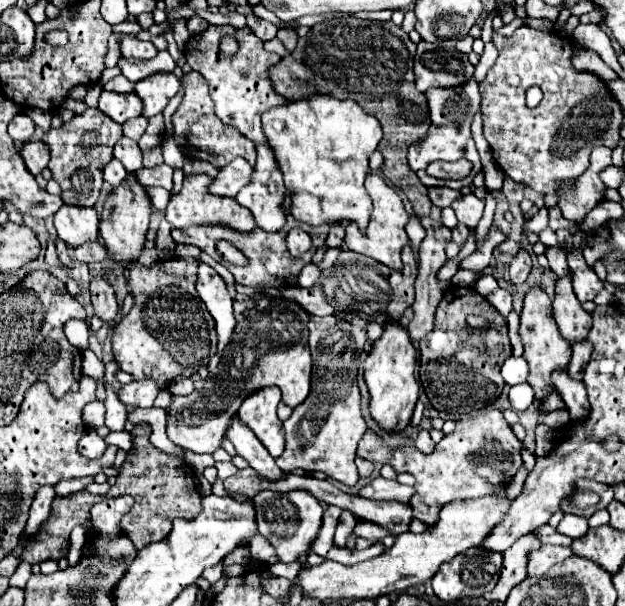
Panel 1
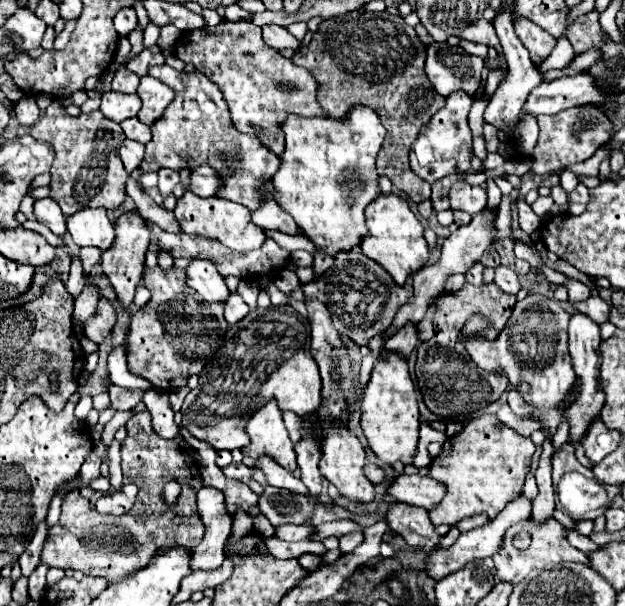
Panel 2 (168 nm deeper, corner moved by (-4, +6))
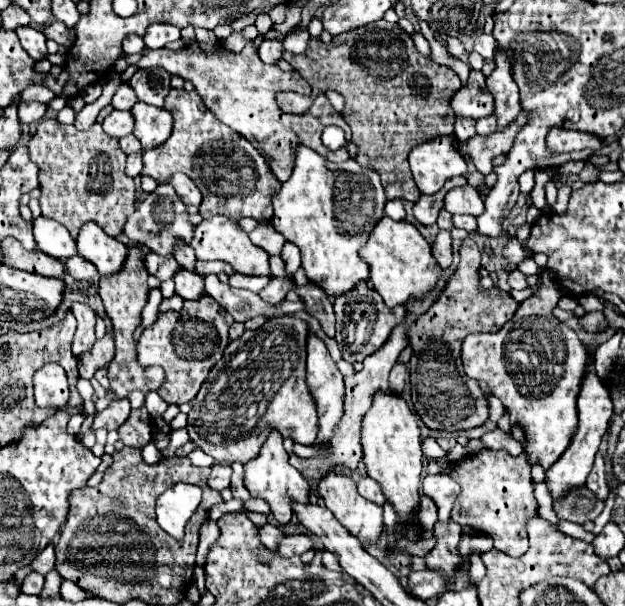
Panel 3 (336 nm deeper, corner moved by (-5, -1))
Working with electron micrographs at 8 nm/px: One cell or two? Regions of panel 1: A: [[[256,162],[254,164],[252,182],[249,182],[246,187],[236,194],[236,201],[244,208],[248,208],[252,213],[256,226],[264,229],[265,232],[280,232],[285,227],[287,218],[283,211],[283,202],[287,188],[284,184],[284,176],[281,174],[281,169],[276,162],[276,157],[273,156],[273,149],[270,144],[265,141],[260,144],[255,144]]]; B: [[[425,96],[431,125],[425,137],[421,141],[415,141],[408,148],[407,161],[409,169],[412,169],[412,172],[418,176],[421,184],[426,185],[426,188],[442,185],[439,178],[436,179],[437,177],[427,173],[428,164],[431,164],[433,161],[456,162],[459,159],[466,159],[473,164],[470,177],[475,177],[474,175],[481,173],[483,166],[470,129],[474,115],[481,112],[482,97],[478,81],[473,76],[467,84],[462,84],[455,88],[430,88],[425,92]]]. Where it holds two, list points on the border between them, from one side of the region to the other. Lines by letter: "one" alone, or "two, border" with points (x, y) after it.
A: one
B: one

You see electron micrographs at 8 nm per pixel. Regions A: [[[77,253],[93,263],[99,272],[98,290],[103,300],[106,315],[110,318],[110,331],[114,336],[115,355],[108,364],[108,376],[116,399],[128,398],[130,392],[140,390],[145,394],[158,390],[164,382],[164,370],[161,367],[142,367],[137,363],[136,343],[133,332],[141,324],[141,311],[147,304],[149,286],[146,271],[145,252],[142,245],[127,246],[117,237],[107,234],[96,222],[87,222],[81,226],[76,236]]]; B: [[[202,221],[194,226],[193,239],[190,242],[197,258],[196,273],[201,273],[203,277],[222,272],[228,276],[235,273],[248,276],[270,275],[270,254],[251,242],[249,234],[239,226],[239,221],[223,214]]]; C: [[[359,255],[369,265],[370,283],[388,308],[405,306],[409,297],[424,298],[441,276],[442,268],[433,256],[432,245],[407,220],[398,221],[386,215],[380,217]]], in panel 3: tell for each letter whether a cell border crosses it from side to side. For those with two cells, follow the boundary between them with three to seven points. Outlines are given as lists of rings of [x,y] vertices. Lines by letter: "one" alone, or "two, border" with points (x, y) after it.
A: two, border (128, 246), (125, 259), (120, 267), (114, 273), (100, 275)
B: two, border (197, 261), (219, 259), (227, 262), (236, 272)
C: one

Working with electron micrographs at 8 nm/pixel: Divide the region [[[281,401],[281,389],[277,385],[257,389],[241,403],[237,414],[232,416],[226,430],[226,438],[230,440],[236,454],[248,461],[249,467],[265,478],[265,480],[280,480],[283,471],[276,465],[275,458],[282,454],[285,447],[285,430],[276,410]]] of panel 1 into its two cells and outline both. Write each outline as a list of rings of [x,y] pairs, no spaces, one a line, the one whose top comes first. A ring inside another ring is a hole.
[[[277,385],[257,389],[241,403],[237,415],[258,440],[270,452],[272,457],[282,454],[285,447],[285,430],[276,410],[281,401],[281,389]]]
[[[237,414],[230,419],[225,437],[236,448],[236,454],[246,459],[249,467],[255,469],[265,480],[280,480],[283,476],[283,471],[276,465],[275,457],[270,455],[256,434],[251,431],[249,425],[242,422]]]

